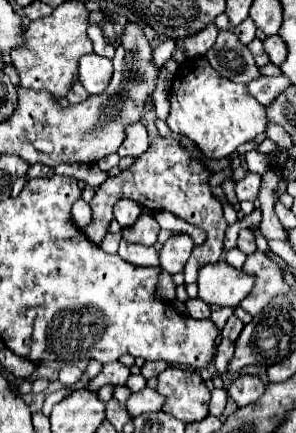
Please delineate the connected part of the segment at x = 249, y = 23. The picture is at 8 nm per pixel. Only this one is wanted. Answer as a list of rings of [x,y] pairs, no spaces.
[[[247,18],[247,20],[243,20],[239,26],[235,26],[233,28],[233,32],[237,34],[237,38],[243,42],[243,44],[249,44],[253,38],[255,38],[255,24],[253,24],[253,20],[251,18]]]

